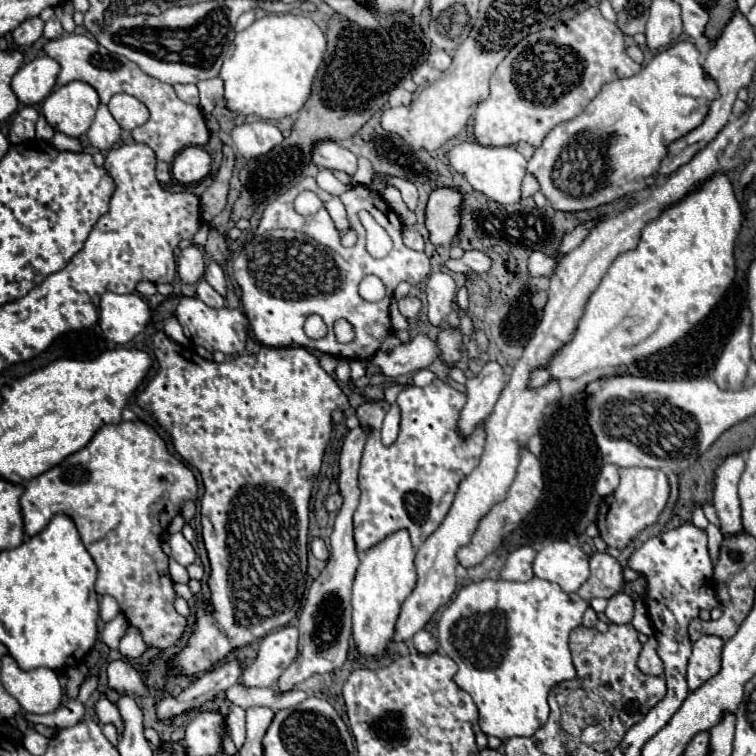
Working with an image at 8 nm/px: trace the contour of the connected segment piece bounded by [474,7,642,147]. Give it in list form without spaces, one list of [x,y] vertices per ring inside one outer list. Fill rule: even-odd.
[[[592,7],[570,23],[528,35],[506,55],[490,79],[490,97],[474,113],[474,137],[490,147],[520,141],[538,147],[552,127],[580,115],[608,81],[634,77],[640,69],[624,53],[620,29]]]

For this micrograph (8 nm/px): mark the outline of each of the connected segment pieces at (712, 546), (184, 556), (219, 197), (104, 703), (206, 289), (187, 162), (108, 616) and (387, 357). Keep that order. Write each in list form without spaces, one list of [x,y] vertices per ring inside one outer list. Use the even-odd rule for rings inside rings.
[[[708,525],[706,533],[708,533],[708,549],[712,555],[712,561],[716,561],[718,559],[718,547],[722,543],[722,531],[716,525]]]
[[[182,531],[172,533],[172,535],[170,535],[170,539],[168,539],[168,545],[170,545],[172,557],[174,557],[180,565],[188,567],[188,565],[192,565],[192,563],[196,561],[196,551],[194,551],[194,549],[192,549],[192,545],[184,539]]]
[[[224,161],[216,173],[214,183],[202,193],[202,219],[212,221],[218,213],[224,211],[228,201],[228,189],[230,189],[230,177],[232,177],[232,163]]]
[[[98,699],[96,701],[96,705],[94,705],[94,711],[96,711],[96,715],[98,715],[98,719],[102,721],[102,723],[114,723],[116,725],[116,729],[118,729],[118,733],[122,731],[122,721],[120,721],[120,713],[118,713],[118,709],[116,709],[116,705],[114,703],[110,703],[108,699]]]
[[[204,279],[198,281],[198,285],[196,285],[196,295],[198,295],[208,307],[214,307],[214,309],[220,309],[220,307],[226,305],[224,297],[222,297],[220,293],[216,293]]]
[[[188,147],[176,155],[172,173],[180,183],[198,183],[210,173],[210,155],[202,147]]]
[[[104,595],[102,601],[100,601],[100,617],[102,617],[102,621],[108,623],[108,621],[112,621],[116,615],[120,615],[120,607],[118,607],[116,599]]]
[[[416,335],[408,345],[394,347],[392,351],[378,351],[370,361],[382,369],[384,377],[400,377],[428,367],[436,357],[436,343],[426,335]]]

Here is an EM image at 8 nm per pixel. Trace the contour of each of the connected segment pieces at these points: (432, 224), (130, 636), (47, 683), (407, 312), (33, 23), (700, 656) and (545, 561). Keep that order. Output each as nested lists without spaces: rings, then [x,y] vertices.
[[[456,189],[432,191],[426,207],[426,227],[434,245],[450,245],[458,233],[460,193]]]
[[[128,627],[128,631],[126,631],[126,635],[122,637],[118,649],[120,649],[120,653],[122,653],[126,659],[138,659],[138,657],[142,657],[142,653],[146,651],[146,643],[142,641],[142,635],[140,635],[138,629]]]
[[[8,653],[2,657],[2,685],[26,713],[50,713],[62,701],[62,687],[52,669],[22,671]]]
[[[404,297],[404,299],[400,299],[400,313],[402,313],[406,319],[418,317],[420,307],[422,307],[422,301],[420,301],[418,297]]]
[[[32,17],[12,31],[14,41],[18,45],[32,45],[42,37],[42,33],[44,33],[44,21],[40,17]]]
[[[702,635],[692,645],[692,655],[688,659],[688,671],[686,671],[686,681],[690,691],[696,691],[702,683],[706,683],[720,671],[722,647],[724,641],[714,635]]]
[[[552,541],[544,545],[534,559],[534,575],[558,583],[566,593],[574,593],[590,577],[588,555],[568,541]]]

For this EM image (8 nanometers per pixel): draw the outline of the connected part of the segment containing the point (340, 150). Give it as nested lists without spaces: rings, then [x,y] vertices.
[[[316,141],[312,145],[312,163],[332,171],[340,169],[348,175],[356,171],[356,155],[336,141]]]

